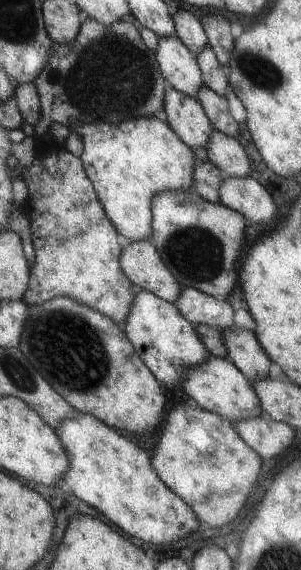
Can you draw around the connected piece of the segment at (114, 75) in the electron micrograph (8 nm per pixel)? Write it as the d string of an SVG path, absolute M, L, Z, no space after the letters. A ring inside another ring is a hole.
M83 16L74 41L50 45L47 65L35 83L40 91L42 115L36 124L37 138L50 132L52 124L70 128L76 121L116 124L136 117L161 115L168 87L155 51L144 45L138 26L130 16L109 25Z

